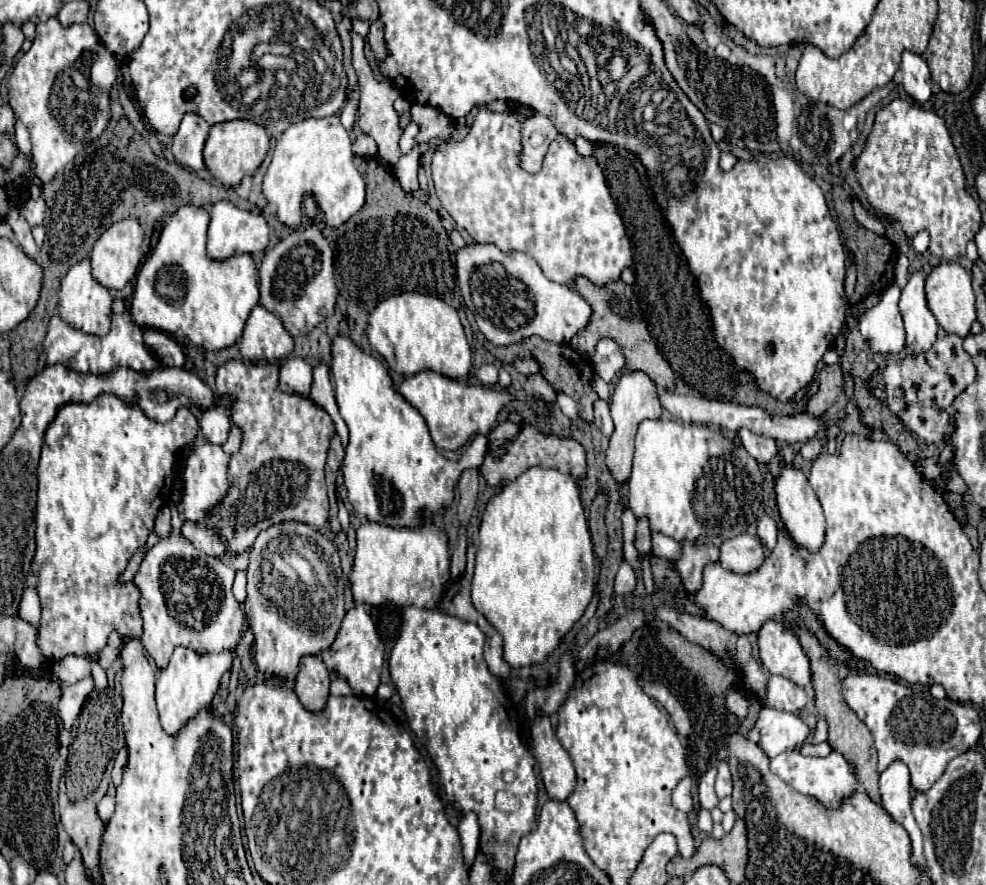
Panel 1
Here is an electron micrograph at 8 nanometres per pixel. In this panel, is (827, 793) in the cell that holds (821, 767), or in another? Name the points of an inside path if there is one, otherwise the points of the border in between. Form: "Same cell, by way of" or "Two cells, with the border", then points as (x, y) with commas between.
Same cell, by way of (823, 780)

